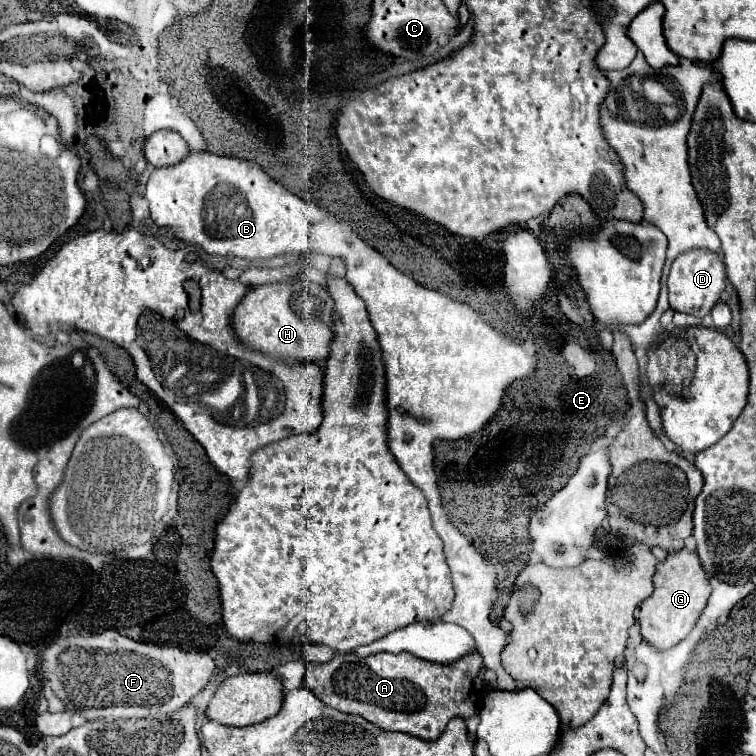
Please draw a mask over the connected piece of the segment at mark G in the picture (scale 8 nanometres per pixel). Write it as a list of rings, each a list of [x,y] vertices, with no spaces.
[[[684,550],[668,554],[668,558],[656,566],[656,574],[652,580],[654,592],[642,602],[638,622],[642,628],[642,638],[648,644],[652,644],[658,650],[668,650],[692,632],[698,618],[702,616],[702,610],[706,608],[712,588],[708,584],[706,572],[702,572],[698,556],[694,556],[694,552]]]

